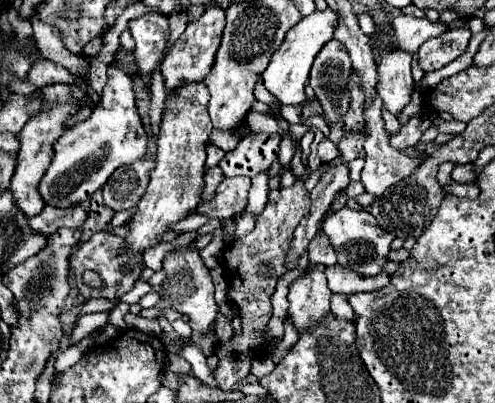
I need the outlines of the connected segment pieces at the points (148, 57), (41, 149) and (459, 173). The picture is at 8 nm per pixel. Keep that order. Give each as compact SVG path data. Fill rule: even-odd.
M155 11L145 13L129 21L129 31L137 43L135 57L139 61L139 75L143 75L145 83L151 85L151 71L161 61L161 55L169 37L167 15L155 13Z
M51 103L51 109L43 109L37 115L33 115L25 127L19 133L21 139L21 149L19 149L19 157L17 157L17 167L15 167L15 175L11 179L11 191L15 193L15 201L19 201L19 207L23 209L23 213L27 213L29 217L39 215L43 209L43 197L39 193L39 181L43 179L45 171L51 165L53 159L53 143L55 139L59 139L65 133L65 125L69 121L71 115L75 115L79 111L79 105L73 103Z
M473 163L467 165L455 165L455 169L451 171L453 181L457 183L471 183L471 185L479 185L479 173L475 169Z

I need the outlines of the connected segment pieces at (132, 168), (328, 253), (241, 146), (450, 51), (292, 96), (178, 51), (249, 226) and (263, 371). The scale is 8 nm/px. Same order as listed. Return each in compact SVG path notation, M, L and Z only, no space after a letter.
M141 159L131 165L121 165L119 169L115 169L107 185L103 185L101 189L105 203L115 211L133 209L149 185L149 173L153 165L155 165L153 161Z
M325 233L321 235L315 235L315 239L311 241L309 245L309 267L313 263L323 263L323 265L335 265L335 251L331 251L331 245L329 245L329 239Z
M277 133L243 135L237 147L225 153L225 157L219 161L219 167L223 169L225 177L255 177L257 173L271 167L271 163L277 159L279 141L281 137Z
M453 28L447 31L443 37L435 37L425 41L419 47L419 65L421 69L435 71L457 59L465 53L469 43L471 31L467 28Z
M327 7L325 11L313 11L311 15L303 17L295 27L287 31L283 45L275 51L269 67L263 73L265 87L281 101L281 105L297 105L305 101L305 85L309 79L309 69L313 65L313 59L319 53L319 49L329 39L333 39L337 23L339 23L339 15L331 7Z
M207 7L207 11L197 21L187 25L185 33L175 41L175 45L169 49L167 57L161 63L167 93L171 93L171 89L179 87L183 81L203 81L203 77L209 73L209 69L213 65L213 57L219 49L223 27L225 27L225 11L213 9L213 7Z
M243 211L237 218L237 231L235 231L235 237L243 237L245 233L249 233L255 226L255 217L251 213Z
M269 357L255 359L255 361L251 363L251 373L253 373L257 379L261 379L261 377L269 375L273 369L275 369L275 363L273 363Z

